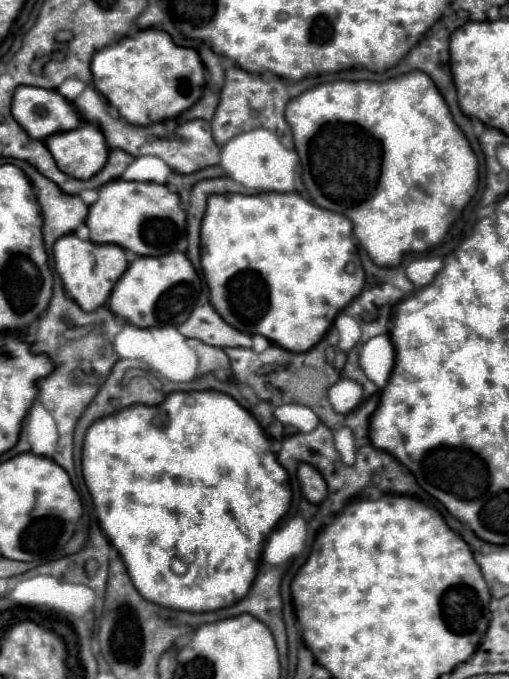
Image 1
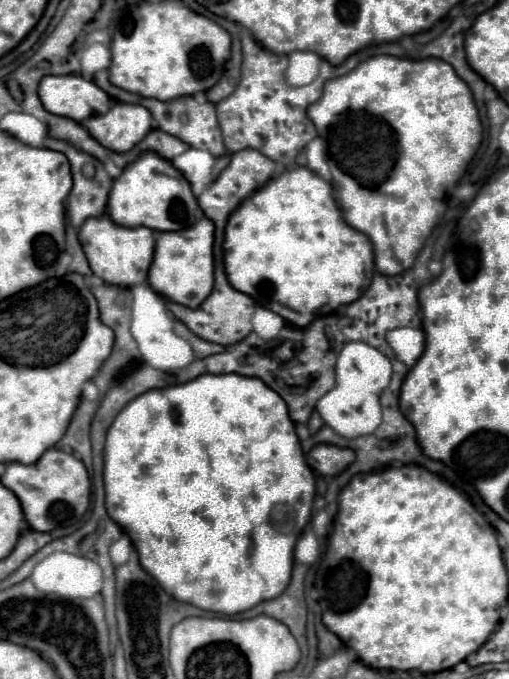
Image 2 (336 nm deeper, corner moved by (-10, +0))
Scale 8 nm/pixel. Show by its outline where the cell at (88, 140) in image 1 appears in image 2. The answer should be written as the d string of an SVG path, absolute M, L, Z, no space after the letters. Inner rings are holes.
M114 104L108 114L92 116L82 126L102 142L102 146L118 152L130 150L152 130L152 114L140 104Z

